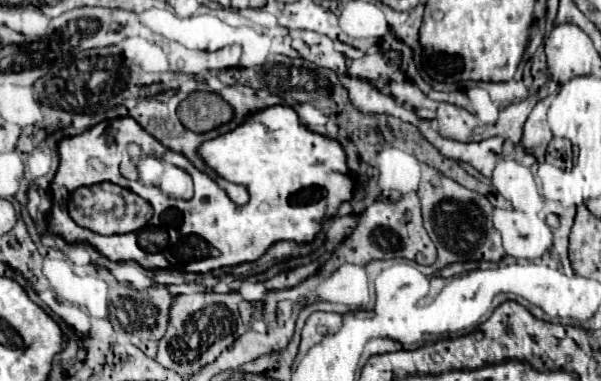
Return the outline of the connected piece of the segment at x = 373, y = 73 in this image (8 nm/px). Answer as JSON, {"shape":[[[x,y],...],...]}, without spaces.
{"shape":[[[387,51],[387,53],[373,53],[373,55],[363,55],[361,59],[355,59],[349,69],[347,75],[349,77],[357,77],[357,79],[387,79],[389,75],[397,73],[401,65],[401,53],[397,51]]]}

